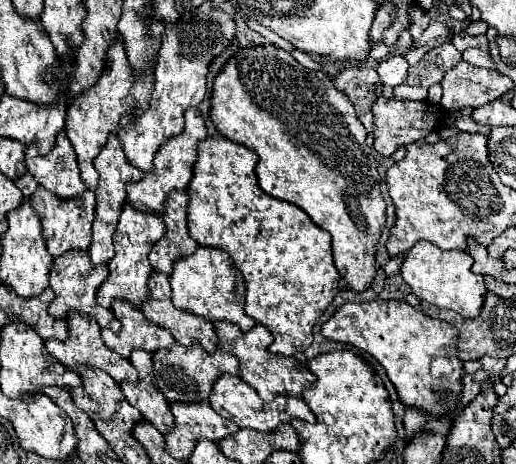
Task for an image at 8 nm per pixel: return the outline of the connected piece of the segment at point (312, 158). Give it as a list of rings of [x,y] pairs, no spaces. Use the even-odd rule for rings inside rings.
[[[255,46],[255,48],[243,48],[243,58],[241,54],[231,58],[227,62],[227,66],[223,68],[223,72],[213,80],[213,96],[211,96],[211,120],[215,122],[217,130],[237,142],[247,146],[249,150],[253,150],[259,156],[259,164],[257,164],[257,178],[259,178],[259,186],[263,188],[263,192],[267,192],[269,196],[275,196],[279,200],[287,200],[295,206],[299,206],[303,212],[307,212],[307,216],[323,230],[327,230],[331,234],[331,248],[333,248],[333,260],[335,260],[335,268],[341,272],[341,278],[345,280],[345,288],[353,290],[353,292],[363,292],[371,286],[373,278],[375,278],[375,250],[377,250],[377,242],[381,236],[381,230],[385,228],[385,200],[381,198],[381,190],[379,190],[379,172],[377,172],[377,160],[375,160],[375,150],[369,148],[365,144],[365,136],[367,130],[363,128],[363,124],[359,122],[353,104],[349,102],[349,98],[345,98],[345,94],[341,94],[339,90],[335,90],[331,78],[321,72],[321,70],[309,70],[303,68],[289,52],[277,48],[277,46]]]

